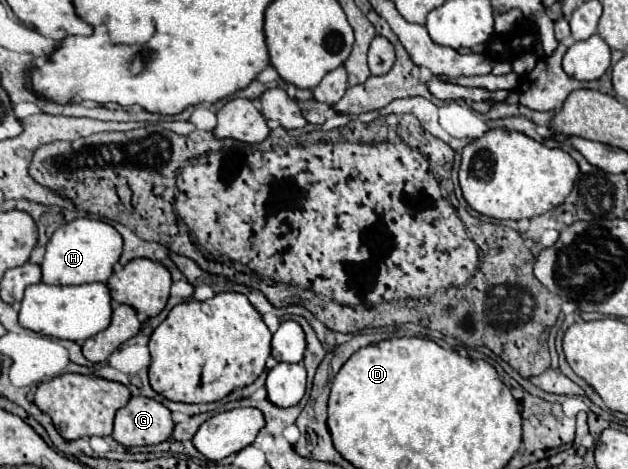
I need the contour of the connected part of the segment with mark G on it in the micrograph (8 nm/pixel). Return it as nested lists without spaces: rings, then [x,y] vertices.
[[[132,397],[116,413],[112,437],[126,447],[156,445],[166,441],[172,429],[170,411],[164,405],[148,397]]]

